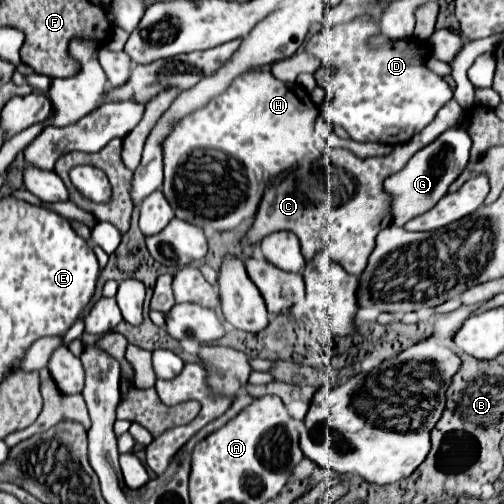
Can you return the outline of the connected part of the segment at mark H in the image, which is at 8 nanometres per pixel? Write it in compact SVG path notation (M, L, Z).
M244 72L232 80L232 84L206 106L180 118L170 134L162 142L164 154L164 186L162 194L170 202L176 218L212 230L236 230L244 222L252 220L260 204L264 186L272 182L280 172L292 168L308 152L308 144L314 134L314 122L320 108L312 102L308 90L304 96L296 90L298 84L286 84L276 80L270 72Z

